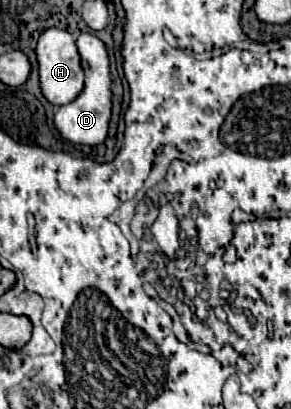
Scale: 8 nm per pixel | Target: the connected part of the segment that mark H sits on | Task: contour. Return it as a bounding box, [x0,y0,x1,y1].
[35,28,83,106]

